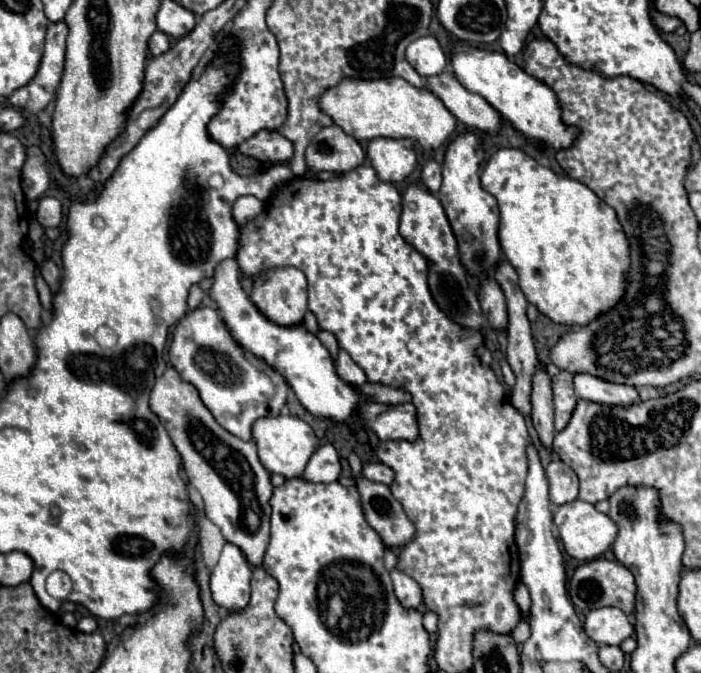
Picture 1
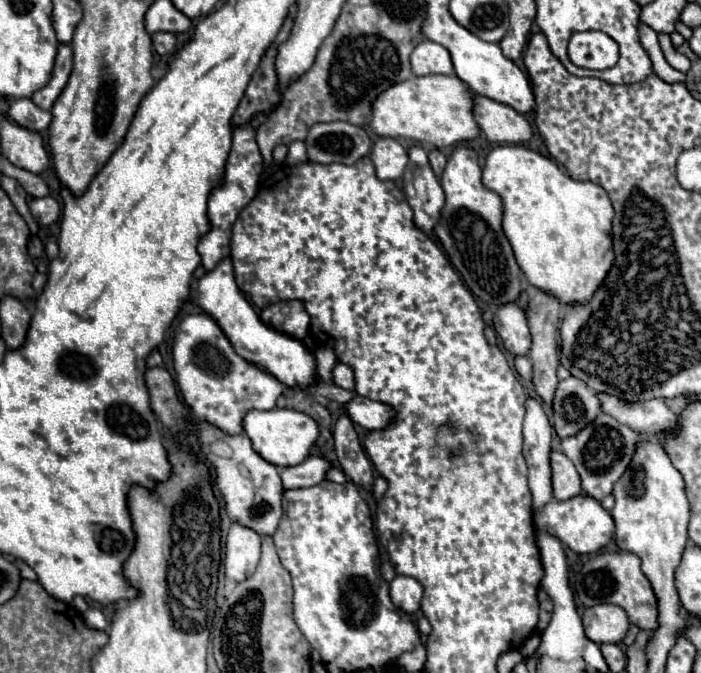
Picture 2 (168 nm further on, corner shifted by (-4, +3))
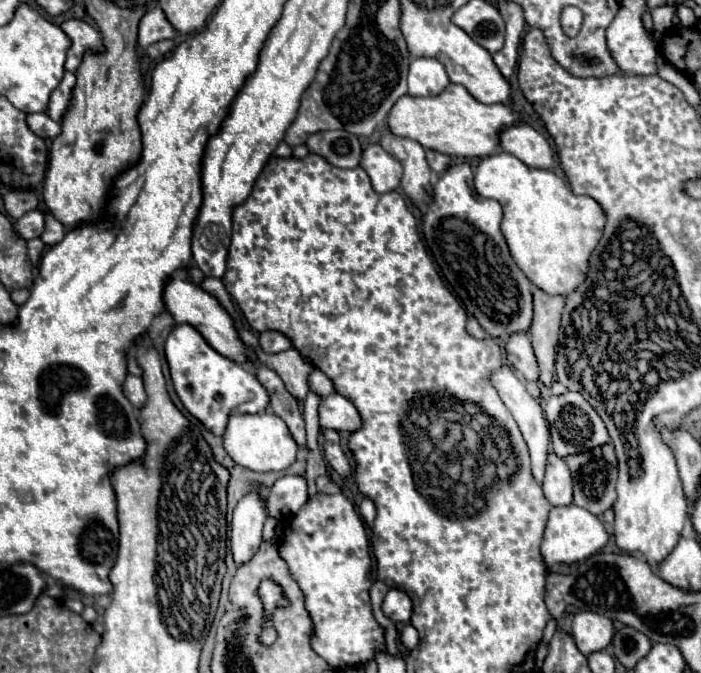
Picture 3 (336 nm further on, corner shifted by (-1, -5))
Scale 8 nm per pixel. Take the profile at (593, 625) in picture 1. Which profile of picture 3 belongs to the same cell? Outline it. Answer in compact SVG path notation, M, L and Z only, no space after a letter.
M580 611L572 621L572 637L576 641L576 647L584 655L590 655L594 651L602 651L614 639L612 619L608 619L600 613Z

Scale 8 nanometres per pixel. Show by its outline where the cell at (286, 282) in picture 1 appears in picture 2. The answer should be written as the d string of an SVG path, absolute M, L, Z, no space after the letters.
M281 301L261 311L261 321L285 335L303 339L309 331L309 315L305 313L301 301Z

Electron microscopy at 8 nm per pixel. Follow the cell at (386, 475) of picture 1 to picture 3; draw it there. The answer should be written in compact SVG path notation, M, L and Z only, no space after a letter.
M364 497L364 501L360 503L360 515L364 517L364 521L368 525L372 525L372 521L376 517L376 505L374 505L374 501L370 497Z

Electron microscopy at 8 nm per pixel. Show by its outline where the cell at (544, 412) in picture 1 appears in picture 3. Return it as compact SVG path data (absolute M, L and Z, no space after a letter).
M538 287L532 289L534 295L534 319L530 325L530 339L534 355L540 367L540 383L550 387L554 375L554 359L560 333L560 315L564 309L562 295L548 295Z

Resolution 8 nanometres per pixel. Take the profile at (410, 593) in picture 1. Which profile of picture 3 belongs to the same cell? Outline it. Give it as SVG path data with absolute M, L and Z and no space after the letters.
M390 589L388 595L384 597L382 611L394 623L406 623L412 617L412 601L410 601L410 597L404 591Z

